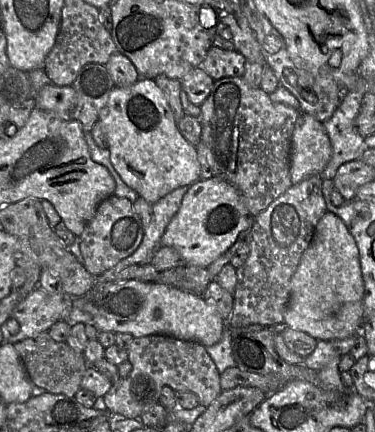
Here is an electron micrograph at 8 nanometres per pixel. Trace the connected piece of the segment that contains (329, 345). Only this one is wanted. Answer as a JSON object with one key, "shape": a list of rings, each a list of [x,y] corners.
{"shape":[[[357,336],[341,340],[317,340],[312,353],[304,359],[304,365],[318,371],[319,387],[327,390],[347,391],[341,381],[338,364],[340,357],[348,354]]]}

